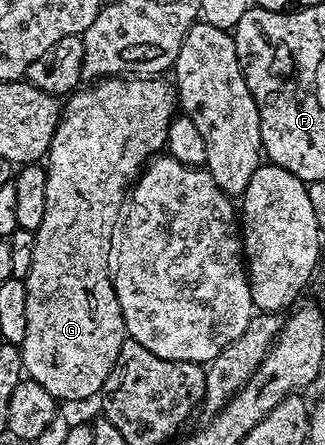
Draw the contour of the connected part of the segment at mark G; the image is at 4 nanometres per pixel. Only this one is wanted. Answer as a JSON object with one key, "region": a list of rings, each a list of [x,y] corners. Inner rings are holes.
{"region":[[[103,78],[87,89],[76,91],[62,109],[51,149],[46,154],[45,218],[34,232],[33,266],[25,281],[25,342],[21,351],[24,373],[33,382],[45,386],[56,401],[98,397],[105,378],[109,378],[109,370],[117,362],[117,354],[121,354],[123,341],[128,339],[115,293],[113,245],[129,189],[148,161],[164,151],[171,121],[177,115],[177,93],[165,81],[163,78]]]}

